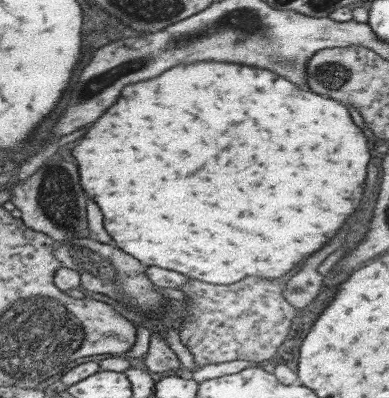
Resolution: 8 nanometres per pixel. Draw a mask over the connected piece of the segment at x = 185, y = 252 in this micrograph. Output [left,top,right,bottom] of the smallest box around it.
[73,61,371,285]

